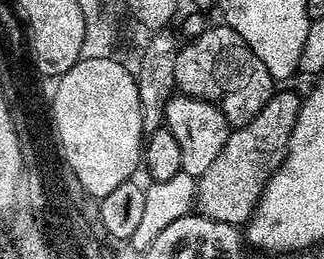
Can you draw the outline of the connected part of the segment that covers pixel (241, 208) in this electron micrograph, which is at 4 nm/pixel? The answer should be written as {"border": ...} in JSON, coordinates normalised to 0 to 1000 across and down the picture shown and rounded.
{"border":[[[901,351],[849,355],[821,413],[772,459],[772,475],[719,494],[698,568],[673,583],[673,614],[614,683],[605,707],[602,803],[614,834],[673,846],[673,861],[750,873],[778,842],[827,699],[889,595],[895,529],[917,471],[929,371]]]}

